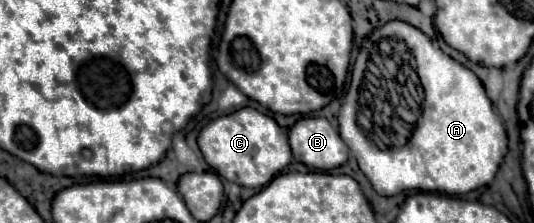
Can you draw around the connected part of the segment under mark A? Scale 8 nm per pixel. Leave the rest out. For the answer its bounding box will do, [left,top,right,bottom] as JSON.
[339,20,507,196]

